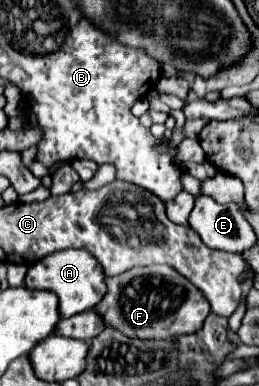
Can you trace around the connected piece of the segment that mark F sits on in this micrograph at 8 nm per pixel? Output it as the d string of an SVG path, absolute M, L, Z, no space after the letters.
M169 265L133 267L121 275L107 277L107 295L95 307L107 325L119 329L127 337L137 339L169 339L197 333L209 315L209 301L181 273Z

